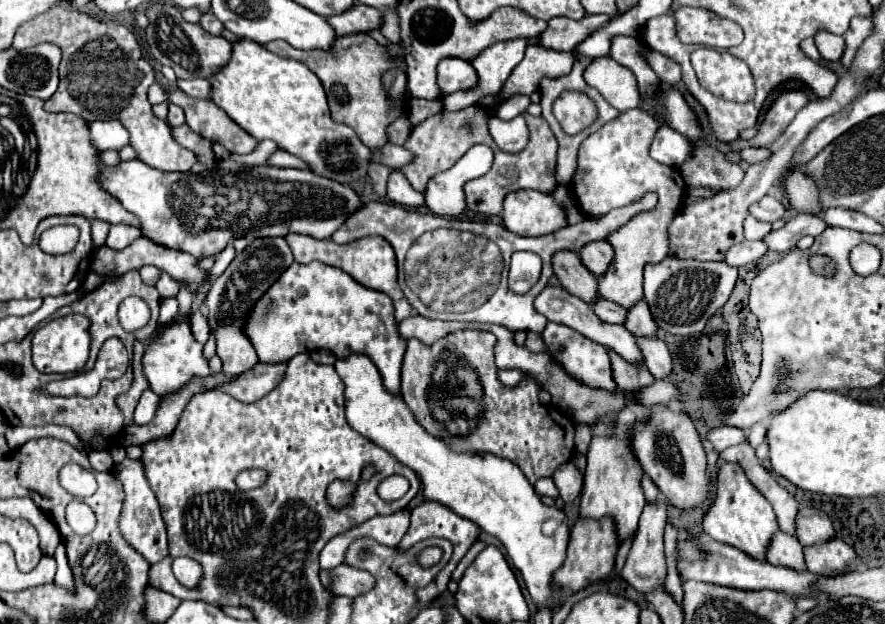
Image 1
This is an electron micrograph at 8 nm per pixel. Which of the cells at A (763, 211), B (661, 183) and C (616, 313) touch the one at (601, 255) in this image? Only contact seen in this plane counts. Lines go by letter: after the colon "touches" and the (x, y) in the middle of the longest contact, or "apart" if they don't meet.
A: apart
B: touches (612, 258)
C: apart

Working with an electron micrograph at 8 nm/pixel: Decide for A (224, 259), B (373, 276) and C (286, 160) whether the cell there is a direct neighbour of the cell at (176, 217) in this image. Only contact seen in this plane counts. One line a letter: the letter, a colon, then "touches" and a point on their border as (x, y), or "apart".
A: touches (223, 250)
B: touches (308, 235)
C: touches (286, 167)

